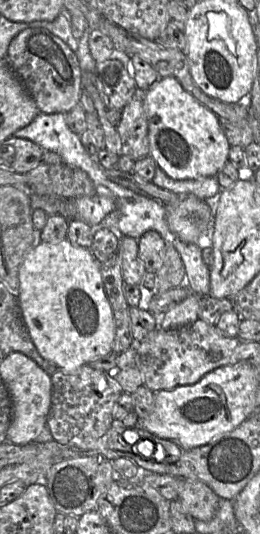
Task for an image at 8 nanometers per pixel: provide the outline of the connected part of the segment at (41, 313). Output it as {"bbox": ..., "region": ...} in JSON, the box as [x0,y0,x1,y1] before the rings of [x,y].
{"bbox":[18,238,113,372],"region":[[[67,238],[57,243],[41,241],[34,246],[19,270],[18,303],[38,352],[58,369],[74,372],[112,353],[113,309],[105,292],[100,263],[89,248],[73,245]]]}

